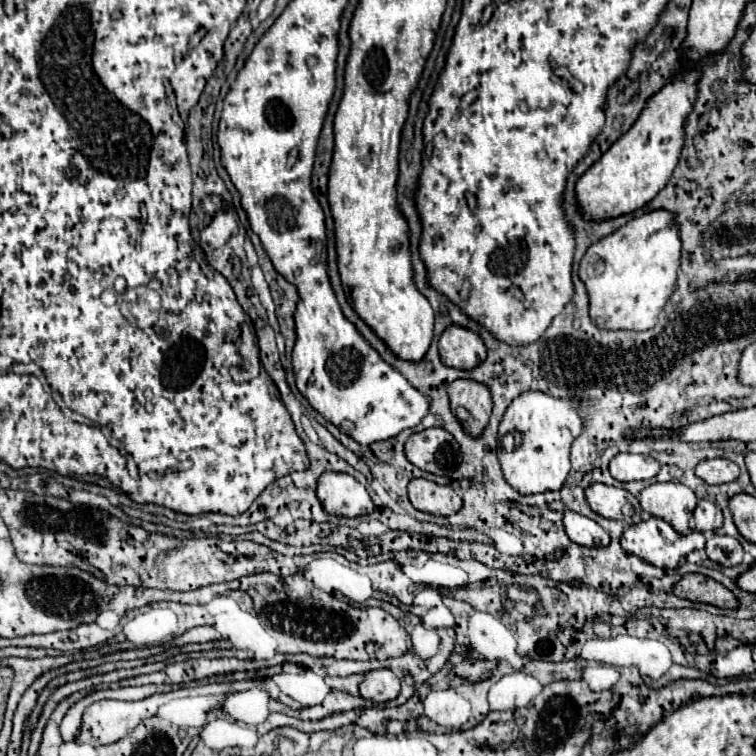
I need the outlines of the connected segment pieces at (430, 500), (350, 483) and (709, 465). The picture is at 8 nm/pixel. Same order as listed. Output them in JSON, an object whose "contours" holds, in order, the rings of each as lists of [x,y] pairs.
{"contours":[[[[413,479],[409,483],[409,501],[415,509],[441,517],[457,513],[463,505],[463,499],[449,485],[437,485],[427,479]]],[[[335,473],[333,485],[319,485],[317,497],[323,509],[337,517],[361,517],[375,509],[367,489],[345,473]]],[[[705,459],[697,465],[695,473],[709,485],[721,485],[735,481],[739,477],[739,467],[729,459]]]]}

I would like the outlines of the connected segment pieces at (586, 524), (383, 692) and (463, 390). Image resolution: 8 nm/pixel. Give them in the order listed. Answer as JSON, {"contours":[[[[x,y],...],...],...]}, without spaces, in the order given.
{"contours":[[[[567,511],[565,513],[565,533],[569,535],[571,541],[583,545],[583,547],[605,547],[609,545],[609,533],[595,523],[593,519]]],[[[375,669],[365,673],[363,683],[359,685],[361,697],[375,701],[375,703],[387,703],[399,695],[401,679],[393,675],[389,669]]],[[[457,379],[449,385],[449,401],[453,415],[461,421],[465,433],[481,437],[491,413],[489,389],[481,383]]]]}

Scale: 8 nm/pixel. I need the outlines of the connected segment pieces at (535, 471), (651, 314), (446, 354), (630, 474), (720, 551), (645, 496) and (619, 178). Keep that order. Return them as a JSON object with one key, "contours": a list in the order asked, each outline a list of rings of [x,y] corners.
{"contours":[[[[527,391],[519,395],[505,411],[503,421],[499,423],[499,443],[507,433],[513,433],[515,449],[505,451],[503,445],[499,445],[499,461],[503,467],[505,481],[521,495],[557,491],[565,483],[565,477],[571,471],[569,449],[573,439],[583,429],[583,419],[573,407],[577,407],[575,401]]],[[[651,211],[591,245],[579,263],[579,279],[589,293],[589,315],[599,329],[647,331],[675,289],[681,241],[673,215]]],[[[451,325],[439,339],[439,355],[453,369],[475,369],[485,361],[485,345],[481,337],[463,327]]],[[[619,453],[617,457],[613,457],[609,471],[621,483],[643,481],[643,479],[653,479],[659,473],[659,463],[651,455]]],[[[707,533],[707,555],[721,567],[733,567],[743,561],[743,547],[737,539],[717,533]]],[[[653,483],[641,491],[641,509],[661,517],[677,533],[689,533],[689,519],[697,507],[697,495],[683,483]]],[[[697,71],[677,75],[671,85],[663,87],[647,101],[635,125],[577,179],[577,203],[589,221],[605,221],[633,213],[647,205],[667,185],[685,141],[683,125],[697,97],[697,79]]]]}

